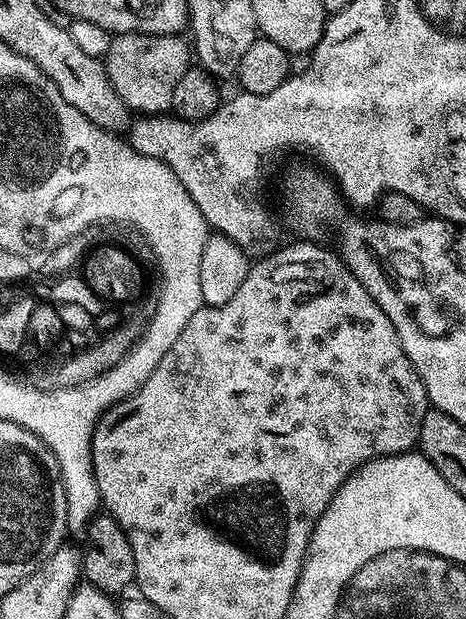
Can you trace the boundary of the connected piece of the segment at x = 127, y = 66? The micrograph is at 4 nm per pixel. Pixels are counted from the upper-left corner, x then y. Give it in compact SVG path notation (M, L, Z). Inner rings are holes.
M120 33L110 38L105 56L109 83L125 99L128 109L139 115L172 112L181 79L193 61L192 46L183 39L179 35L157 37L153 33Z

